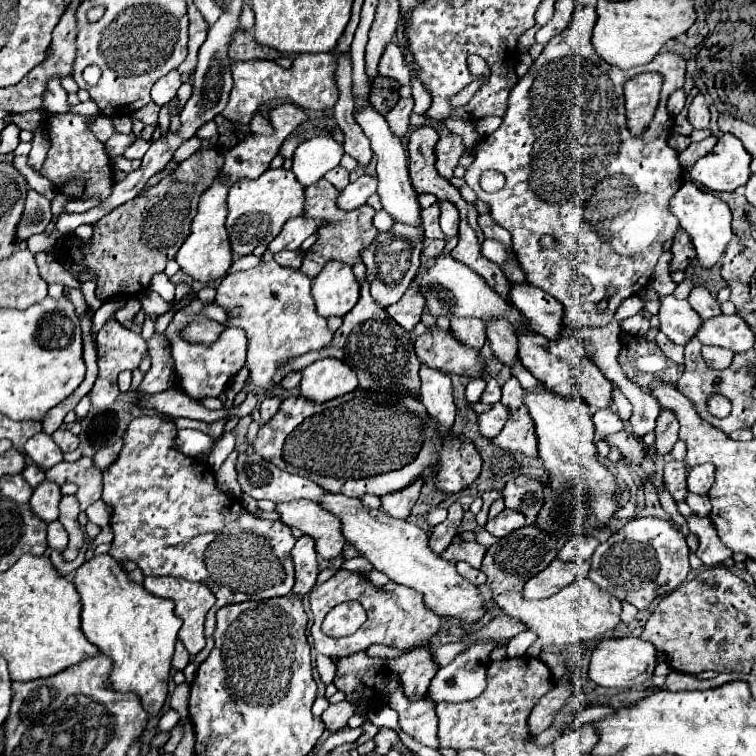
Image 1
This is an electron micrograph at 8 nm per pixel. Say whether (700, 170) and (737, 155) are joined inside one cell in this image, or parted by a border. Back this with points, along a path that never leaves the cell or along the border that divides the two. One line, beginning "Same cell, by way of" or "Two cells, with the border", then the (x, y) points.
Same cell, by way of (719, 162)

